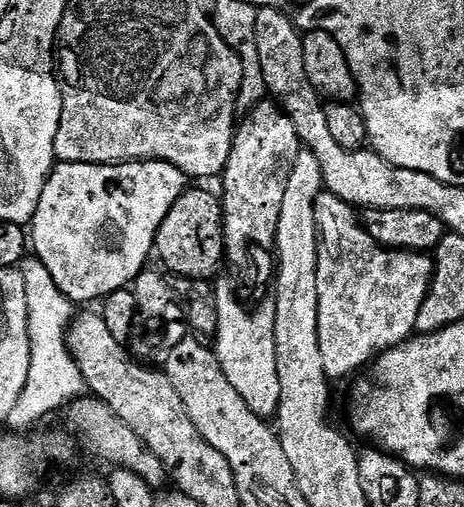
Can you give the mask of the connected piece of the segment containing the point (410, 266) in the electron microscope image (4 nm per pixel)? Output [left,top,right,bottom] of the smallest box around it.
[314,192,434,364]

